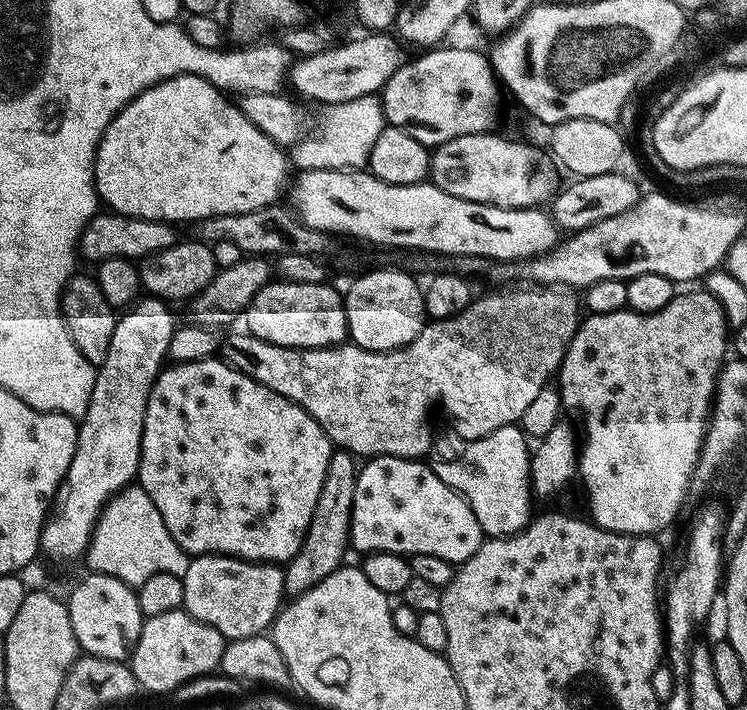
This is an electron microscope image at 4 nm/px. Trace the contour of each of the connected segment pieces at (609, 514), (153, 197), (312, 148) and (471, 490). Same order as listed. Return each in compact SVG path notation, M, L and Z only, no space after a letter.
M707 290L684 292L673 296L672 301L657 312L642 313L625 310L601 316L589 315L581 319L574 338L564 352L564 360L558 369L558 391L561 405L580 415L584 423L582 439L579 441L578 481L588 495L588 512L591 523L607 532L617 532L623 536L656 536L663 528L668 528L676 520L684 499L688 496L688 483L693 483L696 463L700 461L700 447L704 433L708 430L708 417L712 411L712 398L716 395L716 378L725 363L724 351L730 348L730 325L722 306Z
M175 76L164 80L160 84L147 88L142 94L138 94L126 107L112 119L106 126L106 130L100 139L100 145L96 147L96 161L94 162L94 182L96 183L96 195L99 203L109 212L117 212L120 216L133 216L134 218L146 218L147 220L193 220L199 222L211 216L225 216L226 214L246 214L250 210L267 208L275 205L280 196L280 191L285 191L290 180L288 168L290 160L285 149L274 143L235 103L231 104L229 97L220 89L215 88L206 78L201 76Z
M375 95L363 96L357 100L329 104L323 109L324 125L317 140L305 138L290 149L290 160L297 169L343 168L356 170L367 165L378 134L386 126L381 101Z
M507 424L482 438L467 441L463 447L457 460L435 465L438 478L463 496L470 510L474 510L474 518L478 518L485 537L512 536L521 532L534 516L529 476L530 444L523 429Z

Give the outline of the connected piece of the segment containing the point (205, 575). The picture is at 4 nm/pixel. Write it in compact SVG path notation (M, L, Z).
M198 556L189 559L188 569L182 577L184 582L183 611L203 624L214 626L228 640L237 640L247 636L259 636L276 619L286 600L284 590L283 567L274 564L262 564L251 560L235 560L232 556Z

